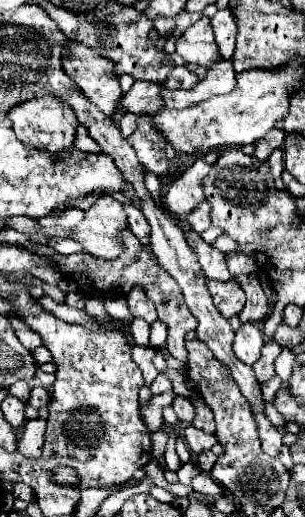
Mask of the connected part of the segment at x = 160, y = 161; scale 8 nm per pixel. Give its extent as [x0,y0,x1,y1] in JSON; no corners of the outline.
[128,114,168,174]

